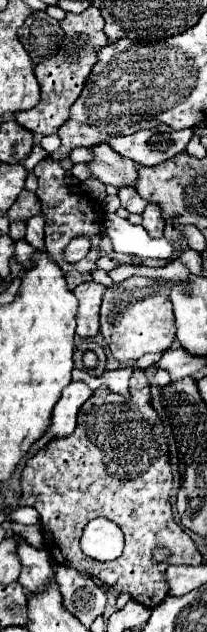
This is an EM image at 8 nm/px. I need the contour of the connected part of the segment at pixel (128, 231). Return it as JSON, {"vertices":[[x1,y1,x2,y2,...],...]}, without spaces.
{"vertices":[[107,213,101,223,101,233,107,235,113,243,113,251,117,253,131,253,141,259,151,257,151,259,169,259,173,255,179,255,189,249,185,233,179,233,177,243,167,241,165,237,153,239,141,225,133,225,127,219]]}

